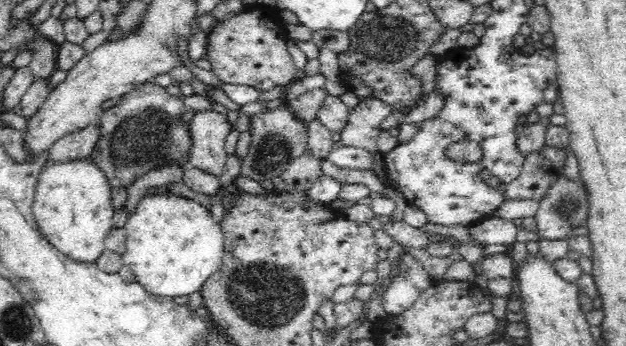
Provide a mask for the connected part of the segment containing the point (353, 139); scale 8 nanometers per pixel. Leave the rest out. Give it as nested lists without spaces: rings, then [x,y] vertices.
[[[379,98],[359,100],[358,105],[349,110],[347,126],[340,132],[341,144],[377,153],[377,136],[382,130],[380,124],[391,114],[392,109],[391,105]]]

